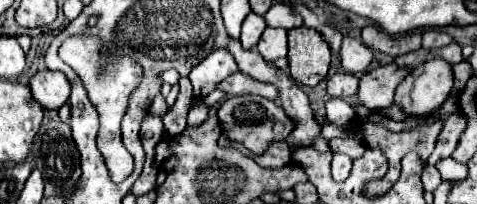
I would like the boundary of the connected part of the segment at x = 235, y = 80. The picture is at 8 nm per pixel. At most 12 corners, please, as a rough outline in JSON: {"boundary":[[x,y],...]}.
{"boundary":[[241,72],[219,82],[227,96],[257,94],[279,102],[271,84],[257,82]]}

